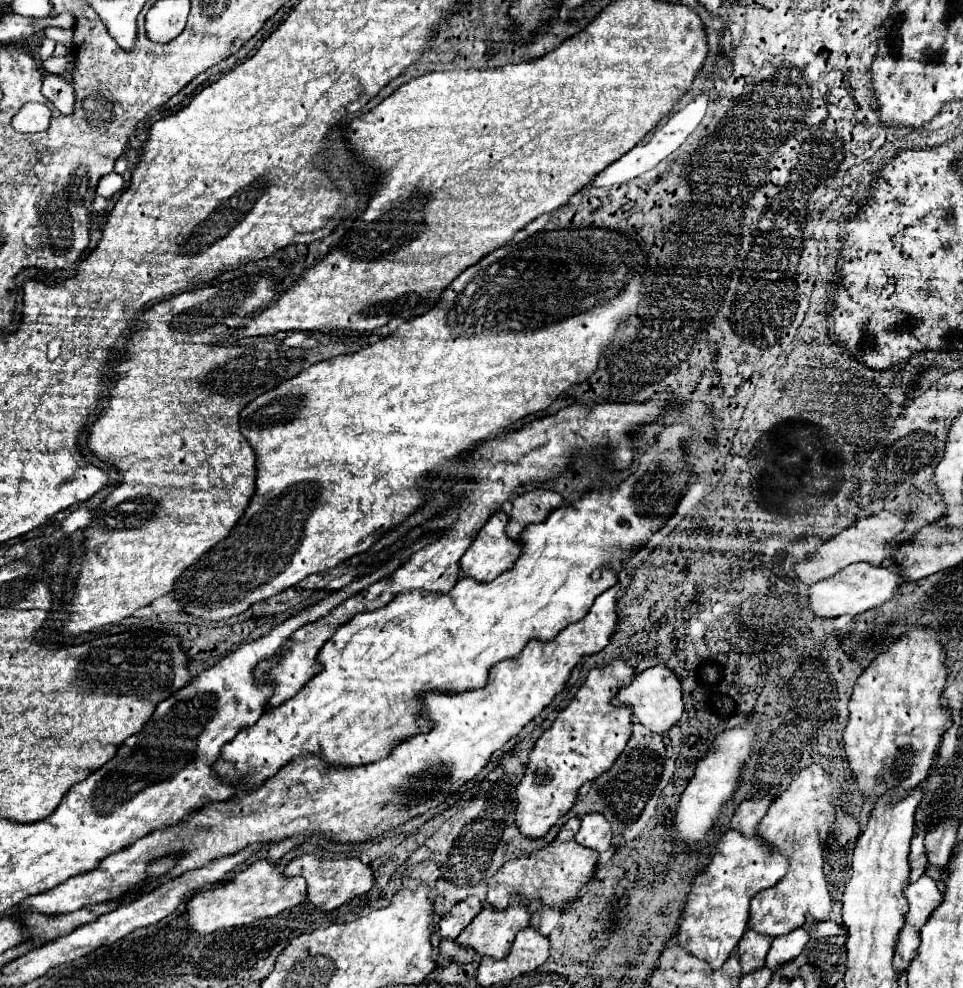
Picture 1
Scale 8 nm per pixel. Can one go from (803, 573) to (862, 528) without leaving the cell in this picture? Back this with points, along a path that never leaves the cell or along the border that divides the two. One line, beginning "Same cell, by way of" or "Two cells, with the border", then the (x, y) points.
Same cell, by way of (821, 563), (841, 542), (856, 535)

